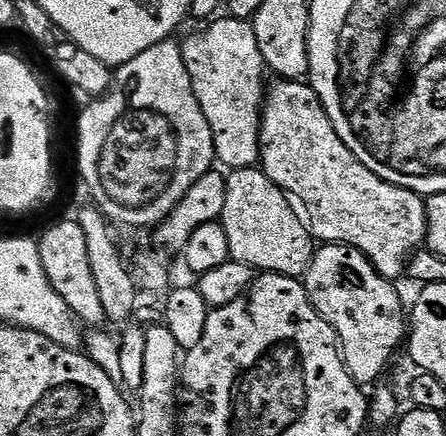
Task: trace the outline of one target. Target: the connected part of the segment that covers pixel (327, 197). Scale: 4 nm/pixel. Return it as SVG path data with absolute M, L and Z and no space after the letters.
M277 81L268 88L261 113L261 157L260 170L275 185L282 187L286 195L298 204L309 206L307 222L318 244L340 243L343 247L354 247L363 252L373 263L373 268L390 281L397 281L407 271L407 260L414 251L425 243L425 204L422 196L414 191L396 187L394 183L383 181L367 165L360 163L343 145L323 101L315 89L305 81Z

